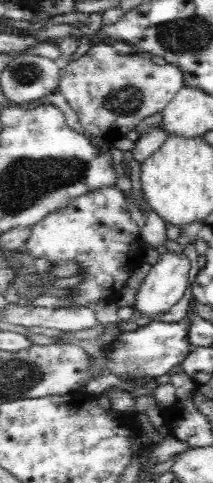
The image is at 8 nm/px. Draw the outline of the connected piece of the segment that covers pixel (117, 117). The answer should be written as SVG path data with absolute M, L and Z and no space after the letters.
M92 44L77 60L59 70L59 93L75 111L83 130L97 137L117 137L139 128L140 121L162 113L175 94L185 85L177 65L155 64L140 52L119 54L112 45Z

